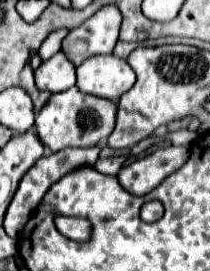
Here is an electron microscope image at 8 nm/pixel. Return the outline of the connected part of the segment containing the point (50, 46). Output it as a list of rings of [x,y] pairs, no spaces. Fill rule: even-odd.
[[[58,30],[58,32],[52,32],[50,34],[50,38],[46,38],[46,42],[40,46],[40,58],[42,58],[42,62],[46,62],[48,58],[52,58],[58,50],[60,50],[60,42],[62,42],[62,38],[68,34],[68,30]]]

